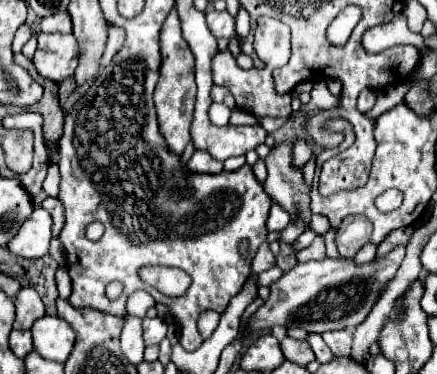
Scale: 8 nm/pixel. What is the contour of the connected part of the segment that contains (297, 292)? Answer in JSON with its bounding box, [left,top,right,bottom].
[244,247,404,337]

